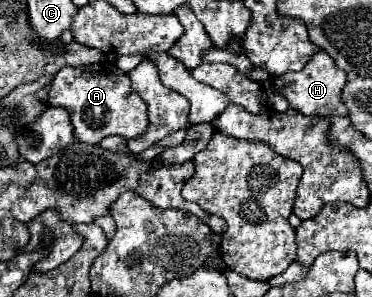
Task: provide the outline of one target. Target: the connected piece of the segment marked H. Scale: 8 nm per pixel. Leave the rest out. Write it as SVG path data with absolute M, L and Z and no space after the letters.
M319 50L309 62L307 62L307 68L299 70L299 72L287 72L283 76L275 76L271 78L275 88L289 100L291 108L311 116L311 114L323 114L323 116L347 116L347 106L343 104L341 100L341 92L343 92L343 86L347 84L347 74L343 70L339 70L335 66L335 60Z

